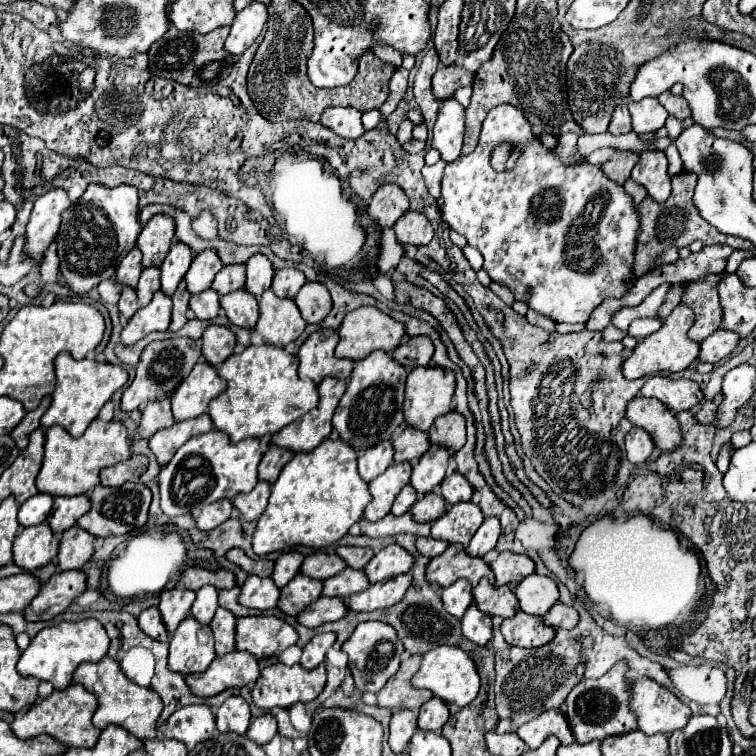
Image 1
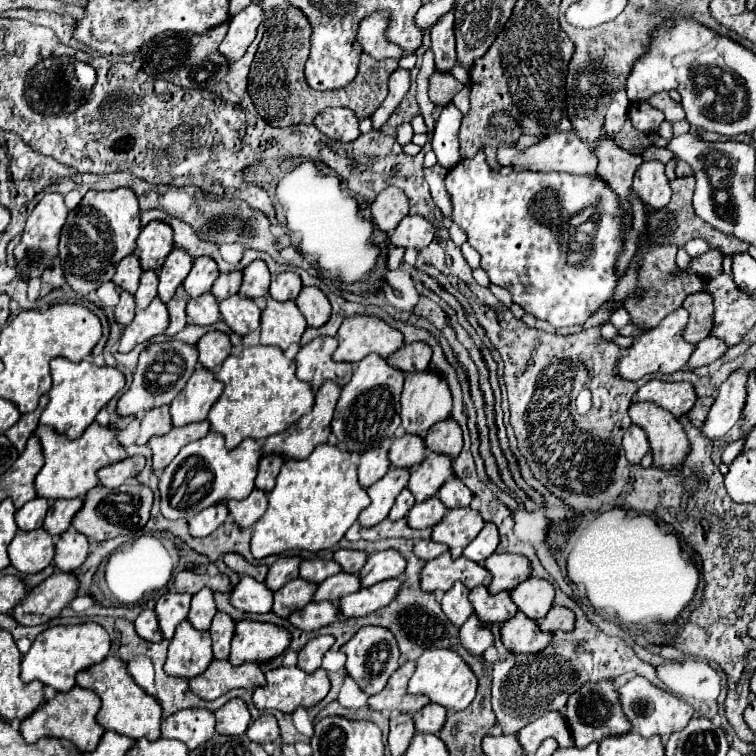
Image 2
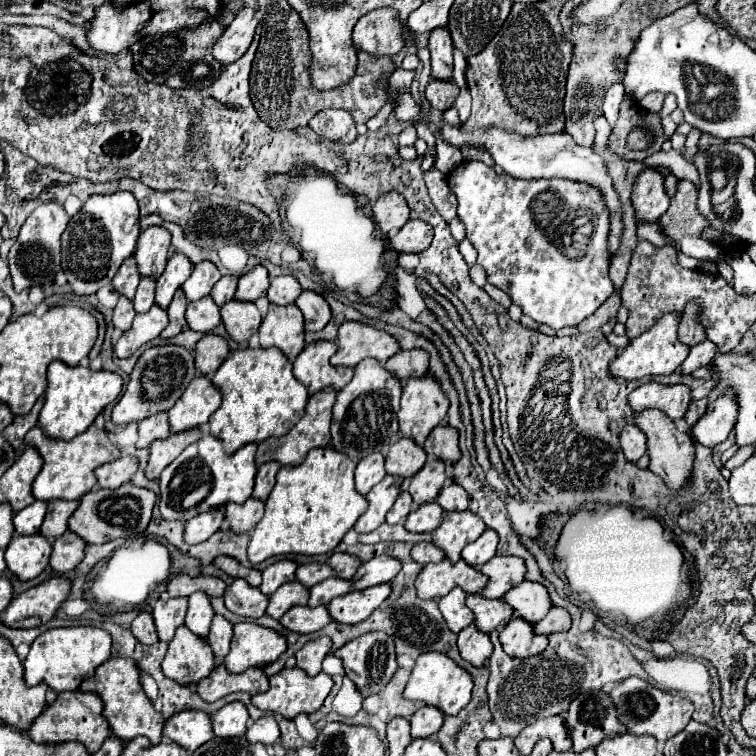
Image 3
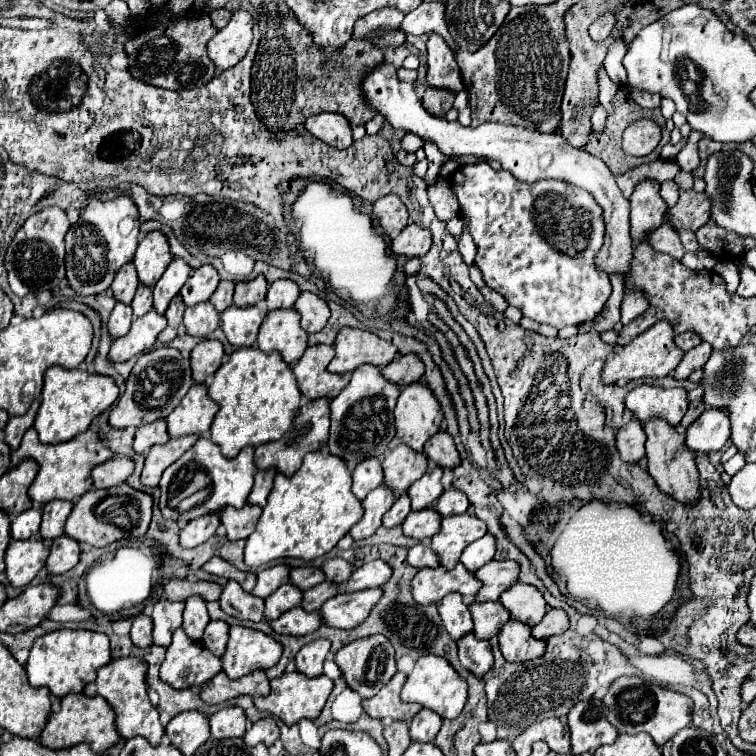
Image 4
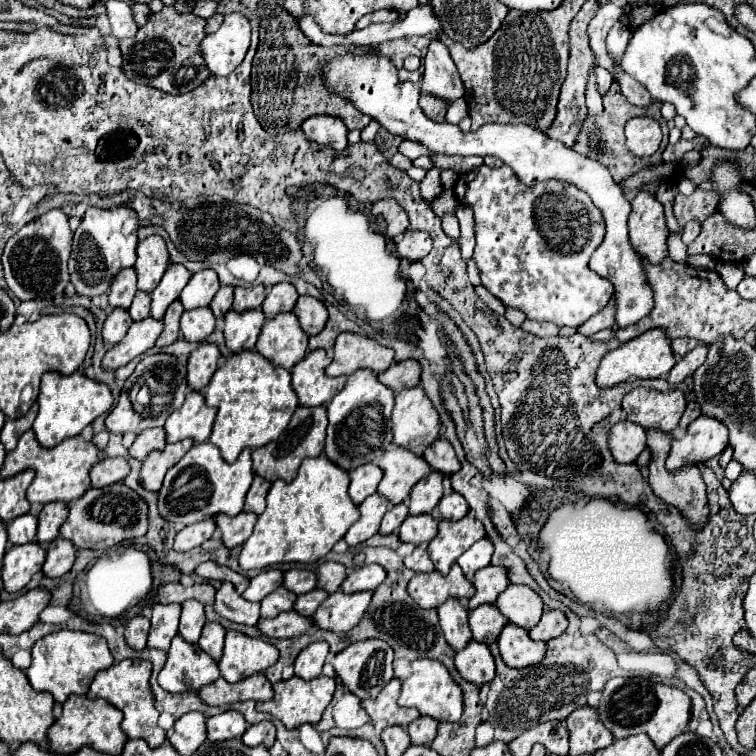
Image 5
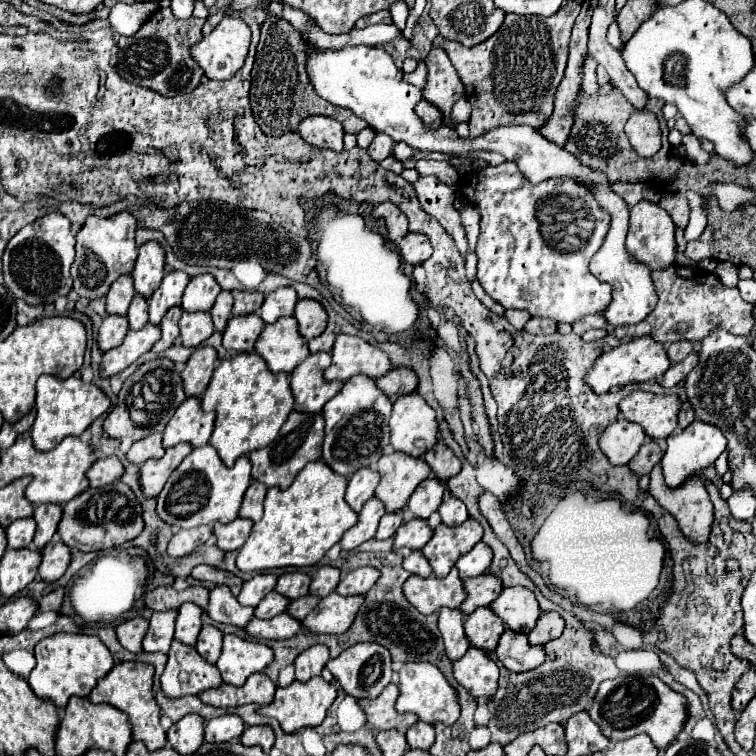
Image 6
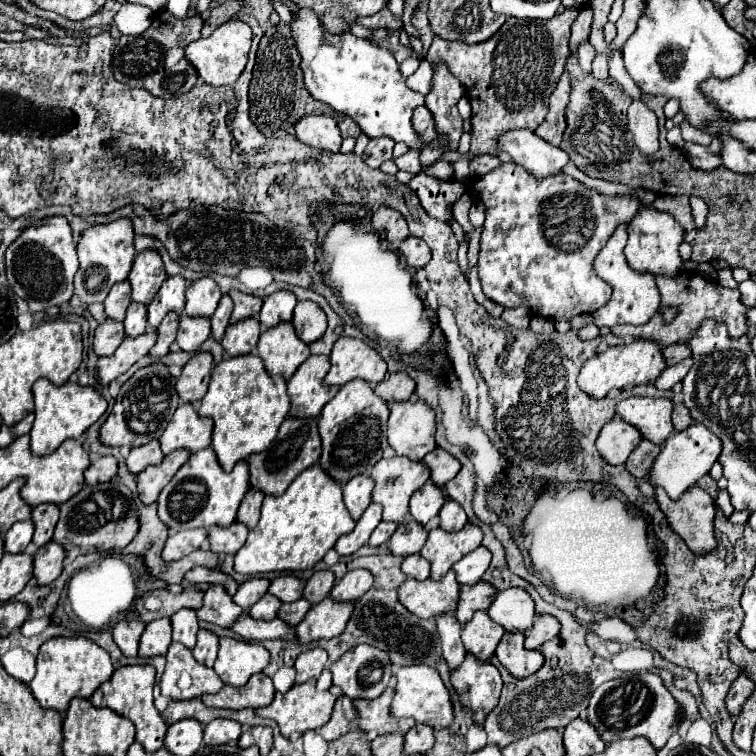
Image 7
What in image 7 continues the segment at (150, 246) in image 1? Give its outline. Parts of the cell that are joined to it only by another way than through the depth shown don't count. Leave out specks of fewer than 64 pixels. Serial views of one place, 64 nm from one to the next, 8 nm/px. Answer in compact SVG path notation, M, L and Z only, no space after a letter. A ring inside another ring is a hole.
M152 248L136 254L128 280L132 284L132 300L140 304L150 304L158 288L166 280L166 270L160 254Z

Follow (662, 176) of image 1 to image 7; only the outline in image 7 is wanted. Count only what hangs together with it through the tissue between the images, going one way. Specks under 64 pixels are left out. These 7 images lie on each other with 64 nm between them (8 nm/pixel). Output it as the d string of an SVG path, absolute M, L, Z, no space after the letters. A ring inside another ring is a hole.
M640 206L636 216L628 224L628 244L624 248L626 260L634 270L650 272L650 274L666 274L676 276L682 270L682 258L678 254L678 246L684 240L684 230L676 220L654 206Z

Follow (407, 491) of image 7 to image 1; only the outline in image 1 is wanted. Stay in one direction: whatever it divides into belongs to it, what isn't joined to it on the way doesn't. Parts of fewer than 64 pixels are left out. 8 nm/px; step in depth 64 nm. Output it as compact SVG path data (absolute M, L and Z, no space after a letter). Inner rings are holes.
M406 426L404 432L392 442L394 444L394 462L416 462L428 448L430 448L430 440L428 434L422 430L416 430L412 426Z

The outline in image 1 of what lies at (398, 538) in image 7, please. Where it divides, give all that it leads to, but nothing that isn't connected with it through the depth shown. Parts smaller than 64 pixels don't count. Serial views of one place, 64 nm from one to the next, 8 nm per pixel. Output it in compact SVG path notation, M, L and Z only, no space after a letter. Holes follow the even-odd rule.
M428 492L416 500L416 504L410 508L412 518L416 522L434 522L446 512L446 500L438 492Z

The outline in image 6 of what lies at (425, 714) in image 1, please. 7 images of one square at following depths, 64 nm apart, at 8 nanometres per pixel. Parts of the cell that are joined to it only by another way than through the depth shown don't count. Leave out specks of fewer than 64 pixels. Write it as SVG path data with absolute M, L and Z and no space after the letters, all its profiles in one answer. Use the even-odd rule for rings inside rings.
M416 722L408 728L406 732L406 738L408 738L408 744L410 748L420 748L420 750L428 750L434 742L434 726L432 724L426 724L426 722Z

